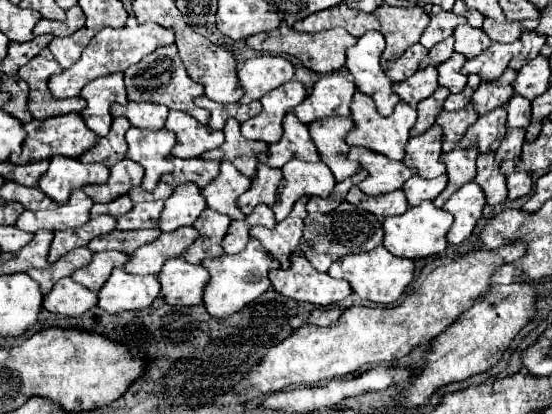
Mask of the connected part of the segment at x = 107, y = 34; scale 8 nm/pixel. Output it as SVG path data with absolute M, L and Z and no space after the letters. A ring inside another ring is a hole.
M129 17L129 19L127 19L127 25L125 25L123 29L109 29L109 27L107 27L107 29L103 29L103 31L99 31L97 37L91 39L91 43L89 43L87 49L83 51L81 59L79 59L73 67L69 67L69 69L65 69L63 73L53 75L53 77L49 79L49 89L51 89L53 97L57 97L57 99L77 97L77 95L81 93L81 89L83 89L89 81L101 77L101 75L125 71L127 67L139 63L145 55L149 55L149 53L153 53L155 49L165 47L165 45L169 45L169 43L173 43L173 41L175 41L173 31L169 31L169 29L157 25L157 23L143 23L143 25L141 25L135 17Z

